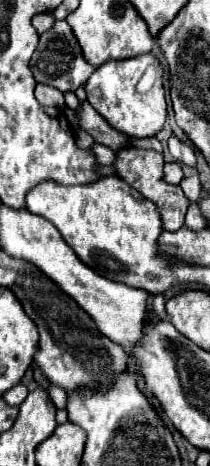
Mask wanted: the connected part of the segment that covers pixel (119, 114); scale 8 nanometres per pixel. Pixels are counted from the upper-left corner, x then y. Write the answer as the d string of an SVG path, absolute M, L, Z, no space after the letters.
M147 53L123 61L107 61L85 83L87 101L91 107L117 131L129 137L153 137L163 129L167 119L167 103L163 93L163 67L161 61Z

